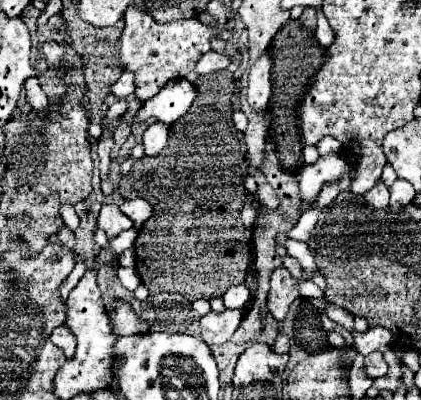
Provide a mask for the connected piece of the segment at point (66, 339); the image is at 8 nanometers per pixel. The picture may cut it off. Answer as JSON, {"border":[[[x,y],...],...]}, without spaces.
{"border":[[[61,325],[61,327],[55,327],[51,337],[49,337],[57,347],[61,347],[65,351],[65,355],[73,355],[73,345],[75,345],[75,339],[73,339],[73,333],[69,331],[69,327]]]}

